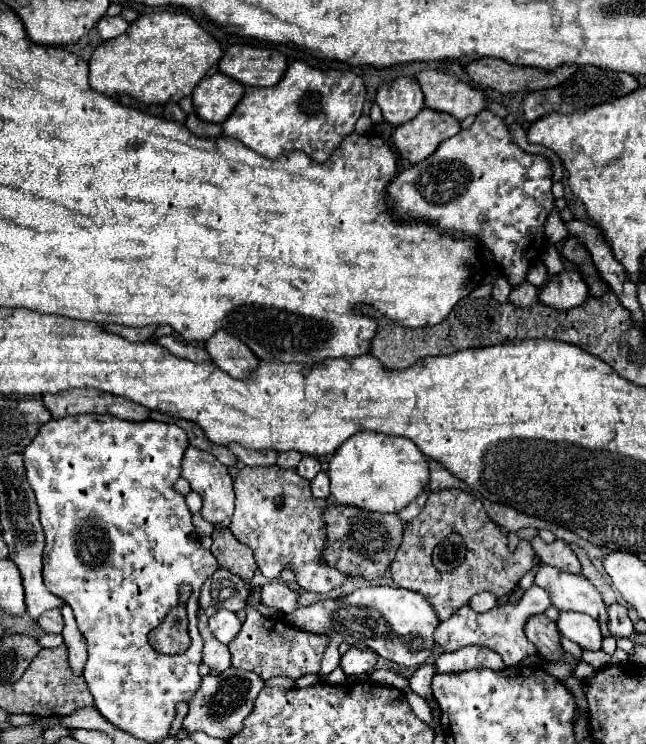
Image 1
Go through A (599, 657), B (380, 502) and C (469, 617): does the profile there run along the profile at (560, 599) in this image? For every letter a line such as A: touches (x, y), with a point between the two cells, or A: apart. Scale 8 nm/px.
A: apart
B: apart
C: touches (546, 590)

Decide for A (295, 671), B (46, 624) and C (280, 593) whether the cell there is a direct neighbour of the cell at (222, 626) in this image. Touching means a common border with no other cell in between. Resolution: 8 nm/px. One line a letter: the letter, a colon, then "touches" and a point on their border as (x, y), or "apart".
A: touches (236, 633)
B: apart
C: apart

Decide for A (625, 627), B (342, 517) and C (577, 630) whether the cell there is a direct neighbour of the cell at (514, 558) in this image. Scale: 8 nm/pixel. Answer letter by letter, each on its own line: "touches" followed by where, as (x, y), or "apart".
A: apart
B: touches (398, 547)
C: apart

